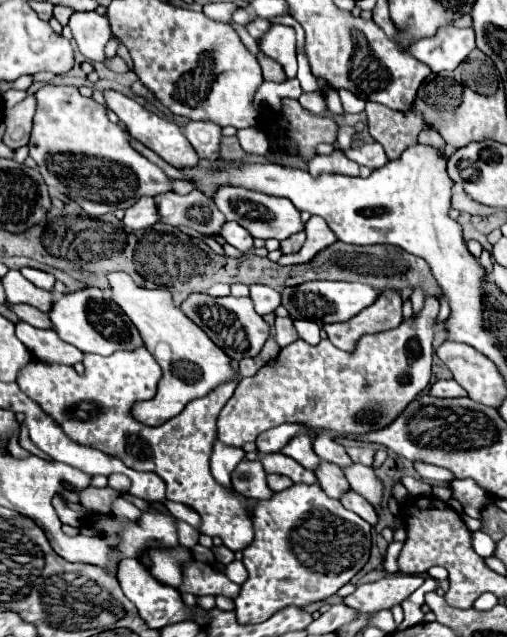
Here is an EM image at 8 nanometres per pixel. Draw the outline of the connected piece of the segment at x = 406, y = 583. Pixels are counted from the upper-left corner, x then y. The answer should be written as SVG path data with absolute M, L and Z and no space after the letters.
M395 574L389 578L381 578L377 582L371 584L363 584L357 586L357 590L347 596L343 602L355 610L359 610L359 614L367 614L367 612L375 612L381 608L391 608L395 604L401 604L405 598L409 598L421 584L423 584L423 576L421 574Z

